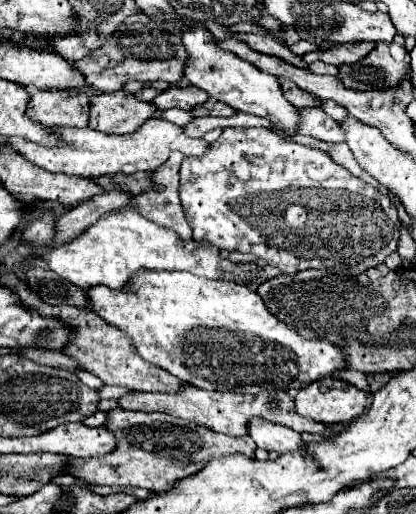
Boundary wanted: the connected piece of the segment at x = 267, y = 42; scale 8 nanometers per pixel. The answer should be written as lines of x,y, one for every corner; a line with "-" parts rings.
239,34
243,38
243,42
249,44
249,48
257,50
257,52
263,52
263,54
269,54
269,56
277,56
293,66
299,66
299,68
309,68
297,54
293,54
287,46
279,44
275,38
267,38
267,36
259,36
259,34

